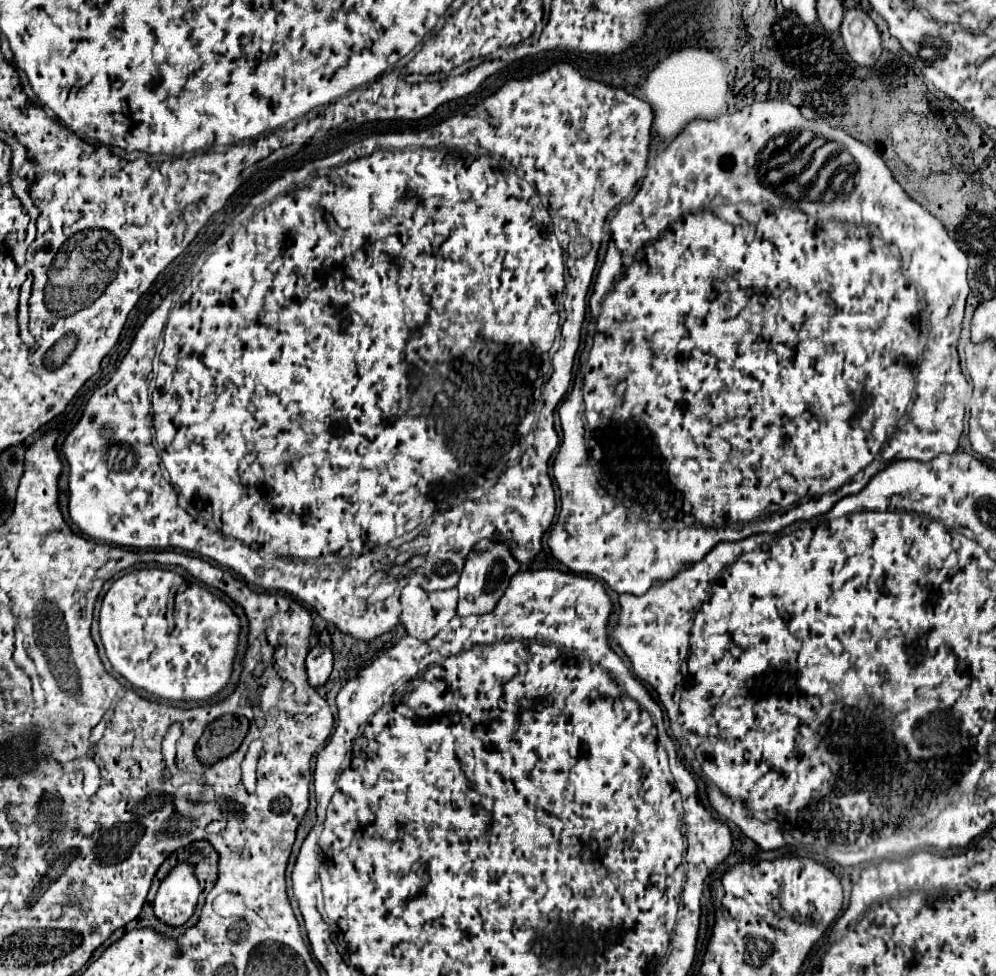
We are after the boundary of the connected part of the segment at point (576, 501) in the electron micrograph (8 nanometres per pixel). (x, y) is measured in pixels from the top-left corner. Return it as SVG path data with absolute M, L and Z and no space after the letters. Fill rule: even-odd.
M756 101L752 105L742 107L740 111L718 117L716 121L692 121L692 125L686 125L686 129L680 131L680 135L670 144L661 147L657 145L655 143L657 152L662 153L658 153L652 160L648 156L644 175L634 185L632 193L620 205L616 205L606 215L606 221L604 221L604 226L608 223L612 237L610 237L608 251L598 271L594 291L590 297L590 315L600 313L596 321L594 345L590 349L590 357L584 369L584 387L582 387L582 373L578 371L570 395L558 409L558 417L562 423L562 443L552 463L552 471L560 489L560 503L562 503L558 521L552 527L550 537L548 537L548 547L554 559L564 563L574 573L594 575L616 593L630 593L630 595L644 595L654 583L664 583L676 577L676 573L700 561L720 541L740 541L758 533L778 533L794 521L812 519L812 517L828 513L834 507L834 503L840 501L842 497L862 491L866 483L892 461L900 461L900 459L930 461L940 453L954 453L958 449L962 427L964 427L962 425L964 411L966 411L964 399L968 393L968 381L960 371L957 351L960 323L964 317L964 303L970 292L968 279L966 279L968 257L948 237L946 227L932 213L928 213L920 203L916 203L894 181L892 171L888 169L884 159L876 151L872 151L868 145L856 141L854 137L846 135L840 129L836 131L828 127L822 129L818 121L804 119L800 109L796 109L788 101L764 101L764 103ZM800 131L812 131L812 133L824 135L826 141L832 141L832 147L828 147L828 151L824 153L826 159L822 159L822 163L826 163L834 155L840 155L846 161L844 169L838 175L834 175L828 185L828 189L836 193L834 201L830 203L808 201L804 193L800 193L798 197L780 197L780 193L772 193L772 189L764 185L764 169L760 169L760 153L764 153L764 149L768 149L772 141L780 141L776 137L786 135L788 141L794 141L796 133ZM844 175L846 175L846 181L850 183L844 183L844 189L842 189L840 179L844 179ZM582 413L586 413L588 433L592 439L592 441L586 441L586 445L584 445ZM878 451L880 451L880 457L874 463L870 463ZM588 455L596 463L596 473L598 473L600 483L618 505L614 505L614 501L602 491ZM628 513L636 515L644 523L652 523L662 529L646 529L648 525L630 523ZM738 523L744 523L744 527L742 529L728 527L728 525L738 525Z

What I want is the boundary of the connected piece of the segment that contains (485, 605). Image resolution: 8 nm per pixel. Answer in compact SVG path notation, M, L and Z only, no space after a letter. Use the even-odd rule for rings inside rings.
M480 541L472 553L466 557L466 565L462 569L460 575L460 583L458 583L458 591L460 591L460 601L458 601L458 615L466 617L466 615L482 615L482 613L490 613L498 599L504 595L508 581L518 573L520 563L512 557L510 547L500 543L500 541ZM476 551L488 551L484 555L478 555Z

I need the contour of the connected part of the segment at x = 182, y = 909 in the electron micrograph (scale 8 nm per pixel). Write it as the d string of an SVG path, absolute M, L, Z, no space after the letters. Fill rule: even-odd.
M180 863L162 881L154 899L154 913L162 923L170 927L182 927L192 917L198 895L200 885L194 877L194 867Z

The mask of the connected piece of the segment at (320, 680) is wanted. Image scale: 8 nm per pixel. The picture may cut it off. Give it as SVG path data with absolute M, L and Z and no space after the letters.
M316 645L310 649L306 657L306 669L308 669L308 679L312 687L320 687L326 683L326 679L332 673L334 665L334 655L332 649L326 645Z

